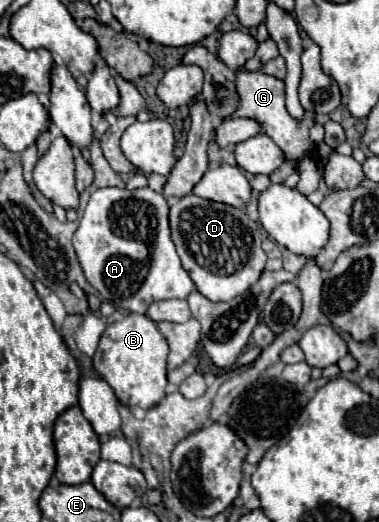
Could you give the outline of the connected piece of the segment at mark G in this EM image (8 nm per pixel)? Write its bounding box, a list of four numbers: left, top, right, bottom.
[229,69,315,159]

